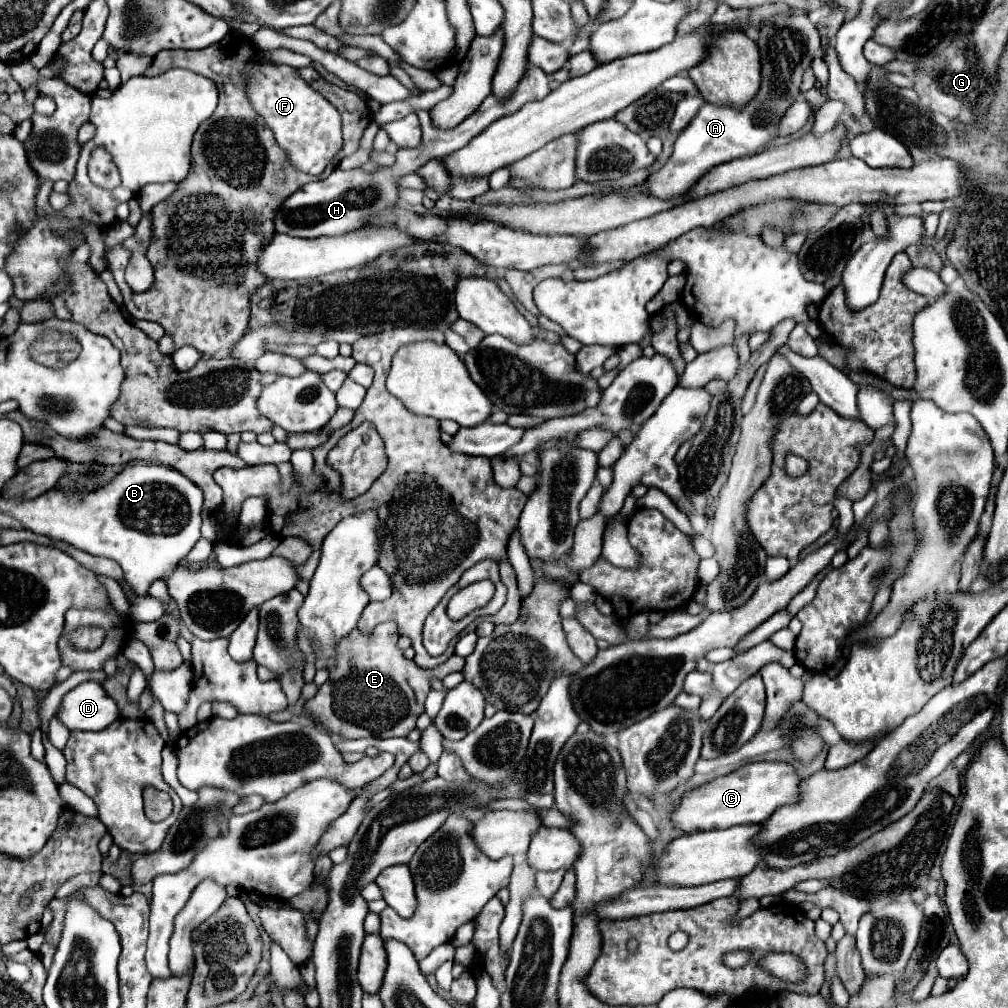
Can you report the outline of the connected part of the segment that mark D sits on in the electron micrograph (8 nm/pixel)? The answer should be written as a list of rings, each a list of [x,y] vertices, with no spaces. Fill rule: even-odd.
[[[84,681],[64,695],[58,717],[68,729],[102,731],[116,721],[120,713],[116,701],[98,681]]]

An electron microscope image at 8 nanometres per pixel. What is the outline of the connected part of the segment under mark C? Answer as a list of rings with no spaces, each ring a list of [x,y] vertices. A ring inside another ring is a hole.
[[[760,761],[748,763],[738,771],[718,777],[698,789],[684,793],[672,813],[672,823],[682,833],[726,829],[734,825],[764,823],[778,807],[796,803],[800,799],[800,777],[794,767],[784,761]]]

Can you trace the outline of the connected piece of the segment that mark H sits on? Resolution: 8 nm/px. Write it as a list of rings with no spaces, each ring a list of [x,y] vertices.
[[[528,65],[526,73],[522,75],[520,83],[516,85],[514,93],[508,99],[500,99],[494,93],[490,93],[482,101],[482,105],[468,119],[464,119],[460,123],[460,127],[454,127],[454,129],[438,129],[430,121],[428,111],[418,111],[420,125],[424,125],[424,131],[426,131],[426,141],[422,141],[420,147],[404,149],[402,155],[396,155],[394,165],[380,167],[374,173],[366,173],[362,169],[350,169],[350,171],[334,169],[334,173],[328,175],[326,179],[304,185],[304,189],[300,189],[300,191],[296,191],[296,195],[288,197],[284,207],[280,207],[280,211],[276,213],[276,221],[274,221],[276,231],[292,235],[292,237],[322,237],[322,235],[338,235],[338,233],[354,231],[354,229],[362,227],[370,215],[380,213],[398,201],[398,195],[400,195],[398,181],[404,175],[416,173],[424,163],[428,163],[434,157],[446,157],[446,155],[458,151],[472,137],[476,137],[480,131],[484,131],[492,121],[518,111],[524,103],[544,99],[544,95],[550,93],[548,83],[550,83],[550,79],[544,71],[540,71],[540,67]]]

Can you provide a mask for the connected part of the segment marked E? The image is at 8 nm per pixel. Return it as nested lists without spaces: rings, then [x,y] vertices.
[[[386,621],[378,625],[372,633],[362,633],[360,629],[352,629],[350,635],[338,641],[336,645],[336,665],[330,669],[330,679],[320,687],[314,699],[310,699],[304,707],[304,713],[316,719],[322,727],[326,727],[332,735],[342,735],[344,739],[360,739],[360,737],[406,737],[414,727],[420,713],[424,713],[424,699],[430,691],[432,677],[444,679],[454,671],[464,669],[464,659],[452,655],[446,663],[434,669],[422,669],[414,661],[406,659],[398,649],[398,625],[394,621]]]

